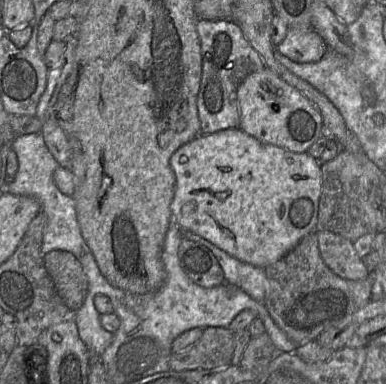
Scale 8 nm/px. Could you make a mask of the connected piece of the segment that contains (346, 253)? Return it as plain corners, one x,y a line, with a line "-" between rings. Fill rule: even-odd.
327,230
314,231
318,239
320,255
328,268
336,275
347,280
364,280
368,277
369,271
364,258
361,258
355,248
354,243
349,239

